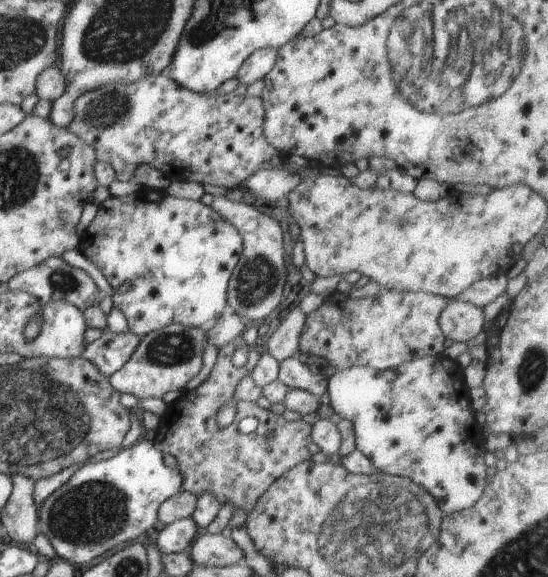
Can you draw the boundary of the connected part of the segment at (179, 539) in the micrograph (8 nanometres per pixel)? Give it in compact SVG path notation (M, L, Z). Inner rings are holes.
M191 517L179 519L170 525L160 528L157 547L161 555L188 552L197 533L197 523Z

